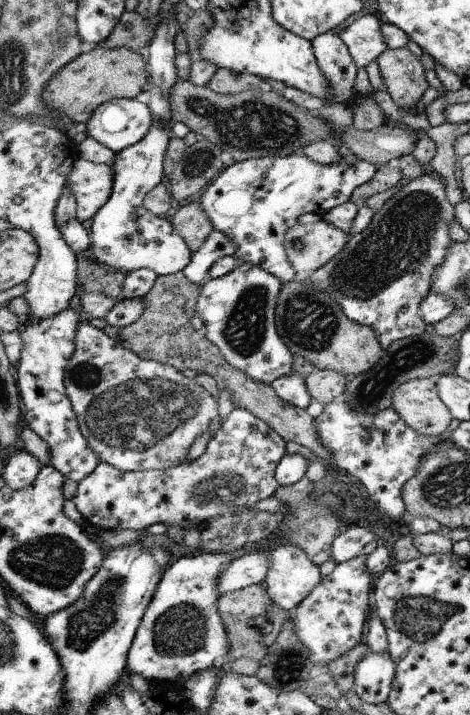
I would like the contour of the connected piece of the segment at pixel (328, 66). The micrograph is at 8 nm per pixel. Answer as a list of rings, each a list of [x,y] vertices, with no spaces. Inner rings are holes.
[[[331,31],[316,36],[310,43],[317,68],[331,88],[331,98],[326,102],[335,105],[349,101],[353,94],[356,66],[347,46]]]

